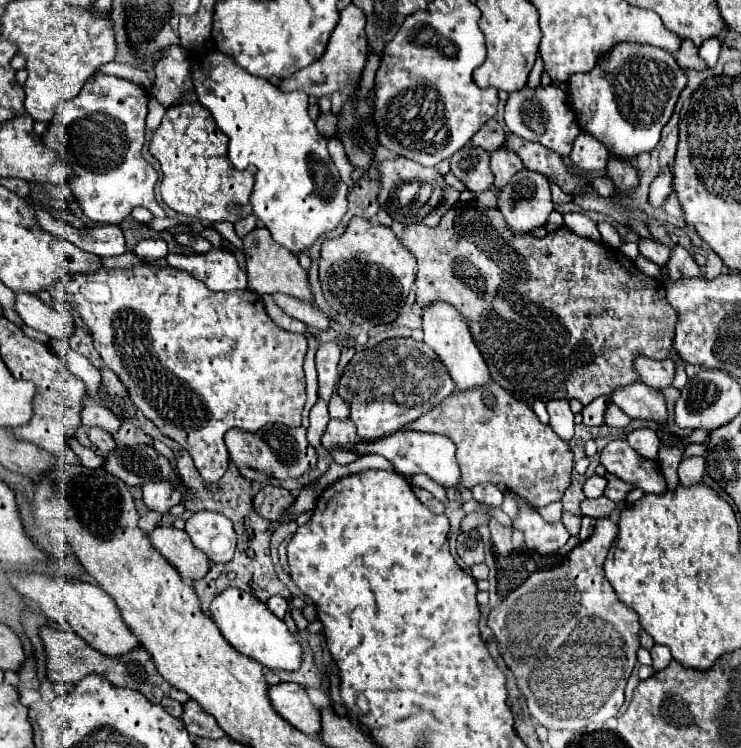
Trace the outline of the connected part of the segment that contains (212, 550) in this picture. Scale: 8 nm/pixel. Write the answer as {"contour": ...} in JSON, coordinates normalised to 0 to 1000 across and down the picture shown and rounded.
{"contour":[[[265,684],[251,695],[251,711],[259,727],[278,738],[286,751],[310,751],[318,735],[318,711],[313,698],[294,684]]]}

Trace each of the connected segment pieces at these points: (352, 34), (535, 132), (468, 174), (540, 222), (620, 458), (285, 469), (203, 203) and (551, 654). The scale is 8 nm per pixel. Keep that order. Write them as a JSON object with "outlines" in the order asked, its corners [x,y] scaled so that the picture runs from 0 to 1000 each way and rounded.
{"outlines":[[[[478,5],[467,8],[459,16],[459,29],[456,29],[456,35],[451,37],[451,43],[445,48],[445,56],[443,56],[443,64],[440,64],[437,75],[429,78],[426,83],[421,83],[418,88],[402,94],[399,99],[383,104],[378,110],[378,120],[383,120],[383,123],[408,120],[416,128],[426,128],[426,131],[445,128],[448,123],[464,123],[467,128],[472,128],[483,115],[480,110],[483,110],[483,104],[491,94],[491,86],[494,86],[494,78],[497,78],[491,32],[494,32],[491,16],[486,11],[480,11]]],[[[748,112],[726,115],[721,120],[707,115],[707,120],[696,120],[696,126],[688,126],[683,144],[680,144],[680,160],[683,160],[686,174],[694,176],[696,182],[715,187],[715,190],[726,190],[753,203],[756,209],[767,209],[772,203],[775,184],[783,179],[777,152],[767,142],[761,120]]],[[[632,190],[621,206],[613,206],[610,214],[610,233],[629,246],[637,257],[653,257],[664,251],[667,233],[661,227],[661,203],[648,201]]],[[[702,227],[675,257],[672,278],[694,310],[734,302],[748,281],[740,238],[729,230]]],[[[829,588],[810,604],[810,620],[837,636],[842,644],[856,647],[872,660],[896,660],[899,644],[891,628],[872,612],[861,610],[845,588]]],[[[362,567],[345,580],[310,575],[305,580],[305,596],[310,604],[313,618],[324,628],[324,636],[345,644],[359,644],[362,639],[386,642],[386,639],[405,639],[416,628],[421,628],[429,618],[426,602],[413,588],[413,572],[389,572],[378,567]]],[[[246,136],[235,139],[224,147],[216,171],[208,176],[202,187],[202,206],[216,217],[219,222],[219,243],[216,257],[221,270],[248,286],[278,297],[318,297],[324,291],[332,291],[340,286],[337,259],[343,249],[343,230],[340,227],[318,227],[308,214],[308,182],[291,168],[283,150],[270,136]]],[[[807,693],[796,719],[777,727],[756,754],[721,765],[659,821],[659,837],[667,845],[675,877],[696,904],[718,960],[737,973],[802,979],[810,976],[826,952],[834,952],[842,941],[842,920],[864,866],[864,834],[861,821],[837,807],[829,786],[812,765],[812,754],[831,717],[834,703],[823,693]]]]}

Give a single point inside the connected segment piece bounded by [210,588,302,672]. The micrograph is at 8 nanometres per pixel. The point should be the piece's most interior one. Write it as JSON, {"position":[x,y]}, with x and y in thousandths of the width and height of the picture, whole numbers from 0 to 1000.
{"position":[329,830]}

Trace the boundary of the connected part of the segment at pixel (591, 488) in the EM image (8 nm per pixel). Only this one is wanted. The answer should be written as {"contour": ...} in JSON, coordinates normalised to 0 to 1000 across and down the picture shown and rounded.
{"contour":[[[796,636],[791,639],[788,650],[785,650],[785,658],[791,660],[791,666],[807,666],[815,660],[815,652],[818,652],[818,639],[815,636]]]}

